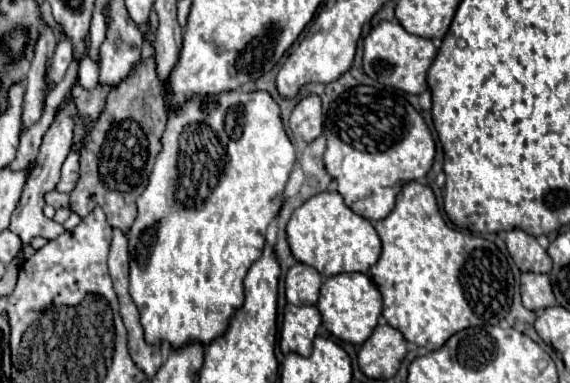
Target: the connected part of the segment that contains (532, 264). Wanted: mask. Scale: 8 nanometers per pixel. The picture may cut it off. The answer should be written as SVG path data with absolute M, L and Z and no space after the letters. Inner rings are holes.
M512 229L506 235L506 247L521 272L550 273L552 259L538 245L536 237L522 229Z

